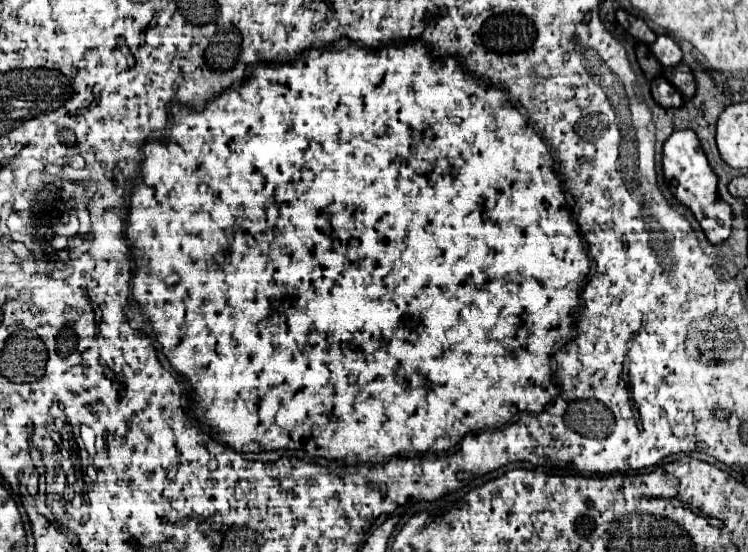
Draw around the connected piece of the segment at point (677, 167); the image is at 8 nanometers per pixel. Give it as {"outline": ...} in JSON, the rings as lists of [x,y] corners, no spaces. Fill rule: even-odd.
{"outline":[[[678,130],[664,142],[664,178],[668,184],[676,184],[676,200],[684,206],[688,206],[694,214],[694,218],[700,222],[706,238],[710,244],[720,244],[730,236],[732,230],[732,210],[724,200],[718,198],[716,190],[716,174],[710,168],[700,142],[692,130]]]}

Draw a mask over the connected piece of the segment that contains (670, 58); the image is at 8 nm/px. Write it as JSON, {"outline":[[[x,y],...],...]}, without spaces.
{"outline":[[[658,36],[656,42],[650,46],[652,54],[658,58],[658,62],[668,68],[668,66],[676,66],[682,60],[682,52],[680,46],[670,38],[670,36]]]}

